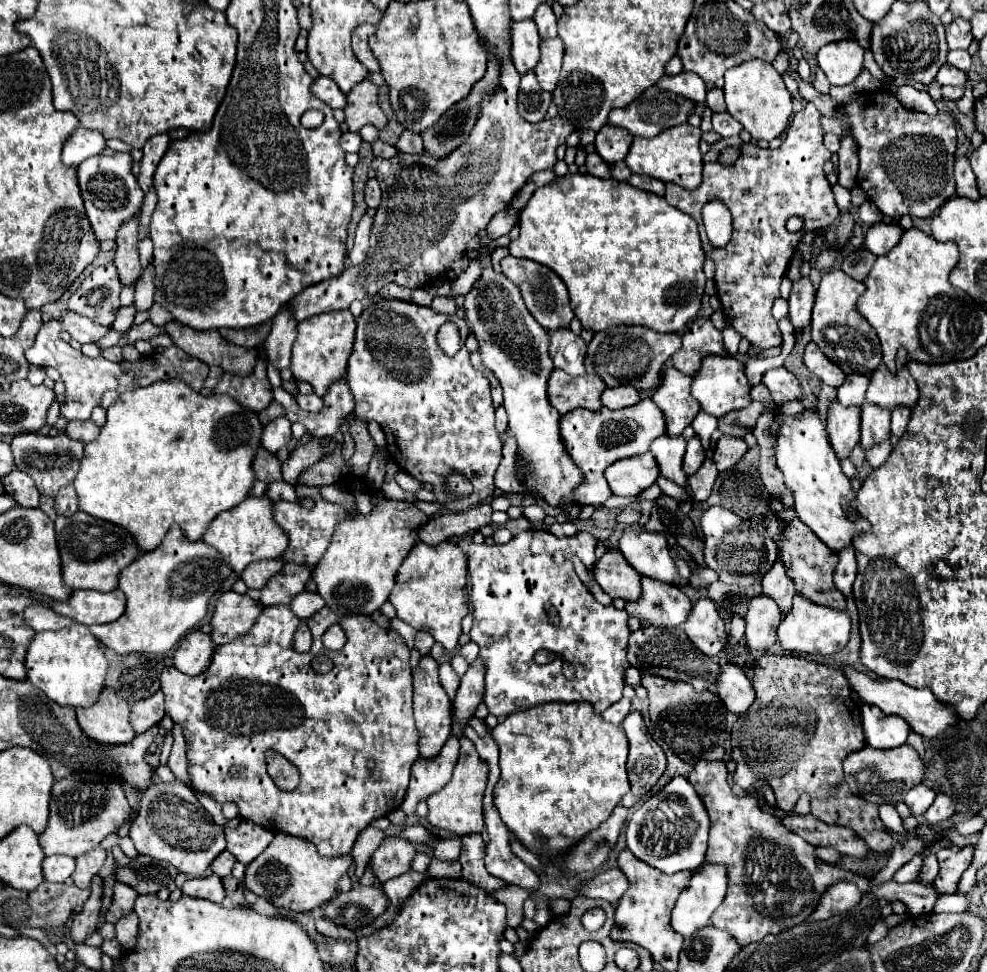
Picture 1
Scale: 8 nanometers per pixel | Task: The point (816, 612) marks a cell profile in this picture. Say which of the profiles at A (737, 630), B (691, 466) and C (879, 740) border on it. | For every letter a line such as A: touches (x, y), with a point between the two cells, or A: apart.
A: apart
B: apart
C: apart

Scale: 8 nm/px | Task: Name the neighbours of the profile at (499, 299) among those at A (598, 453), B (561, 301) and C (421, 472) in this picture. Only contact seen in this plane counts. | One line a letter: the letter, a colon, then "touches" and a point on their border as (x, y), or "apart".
A: touches (570, 459)
B: touches (524, 302)
C: touches (467, 322)

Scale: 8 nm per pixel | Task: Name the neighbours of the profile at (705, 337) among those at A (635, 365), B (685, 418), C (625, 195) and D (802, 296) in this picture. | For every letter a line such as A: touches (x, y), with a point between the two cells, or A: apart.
A: touches (679, 347)
B: touches (681, 371)
C: touches (686, 324)
D: apart

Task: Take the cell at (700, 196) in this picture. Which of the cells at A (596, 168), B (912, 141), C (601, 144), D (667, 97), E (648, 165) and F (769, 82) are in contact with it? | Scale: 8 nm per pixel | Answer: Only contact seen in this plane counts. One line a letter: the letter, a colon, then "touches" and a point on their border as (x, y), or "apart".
A: apart
B: touches (820, 125)
C: apart
D: apart
E: touches (688, 188)
F: touches (787, 124)

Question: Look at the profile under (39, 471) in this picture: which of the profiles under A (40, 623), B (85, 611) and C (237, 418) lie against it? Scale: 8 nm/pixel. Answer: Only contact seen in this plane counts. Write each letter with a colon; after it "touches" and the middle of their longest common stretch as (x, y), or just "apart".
A: apart
B: apart
C: touches (79, 464)

